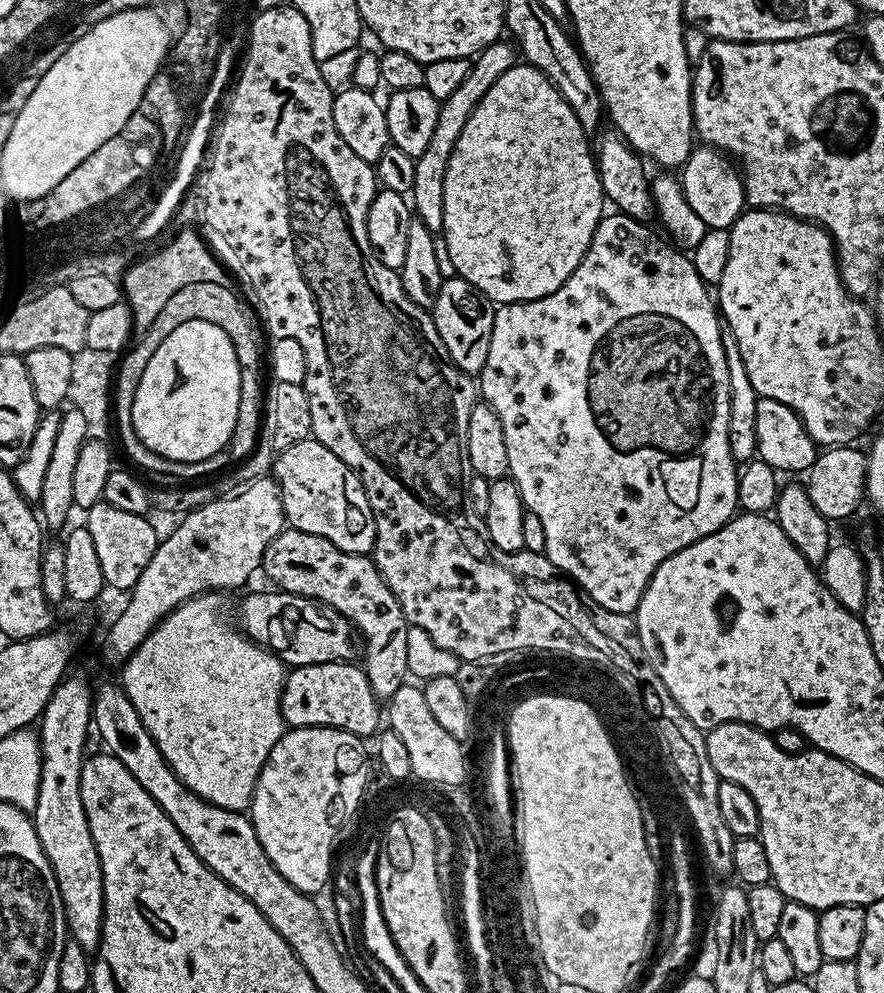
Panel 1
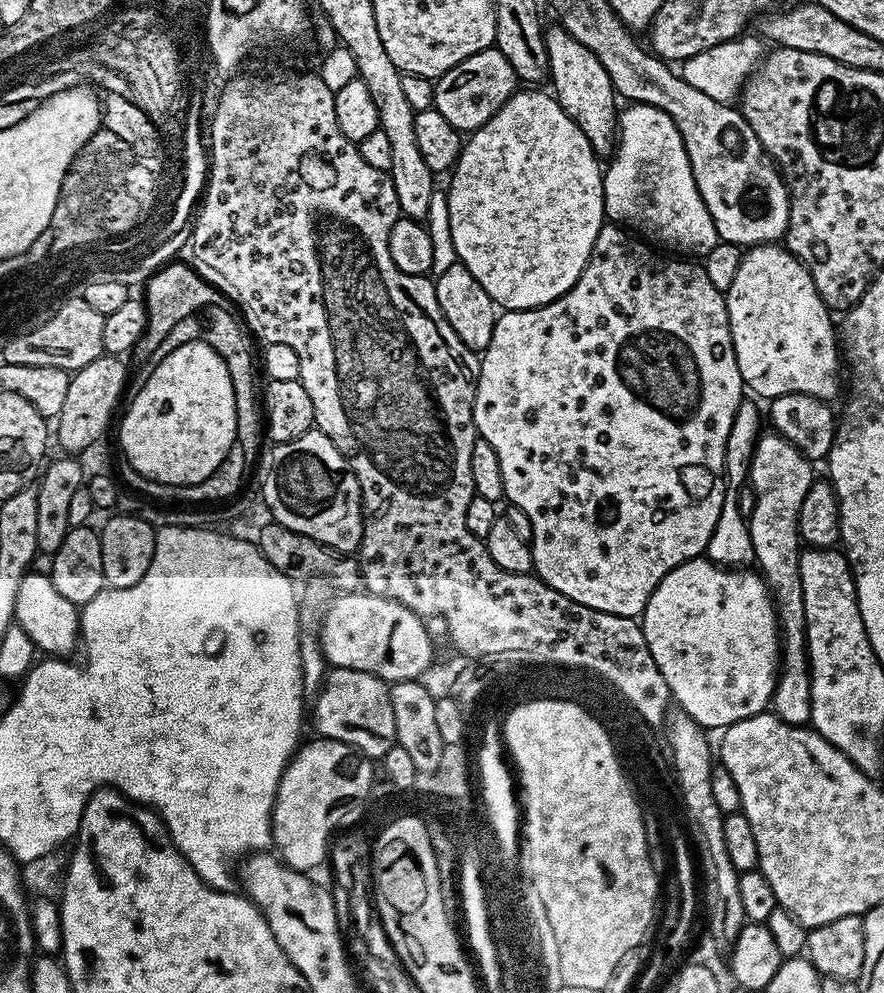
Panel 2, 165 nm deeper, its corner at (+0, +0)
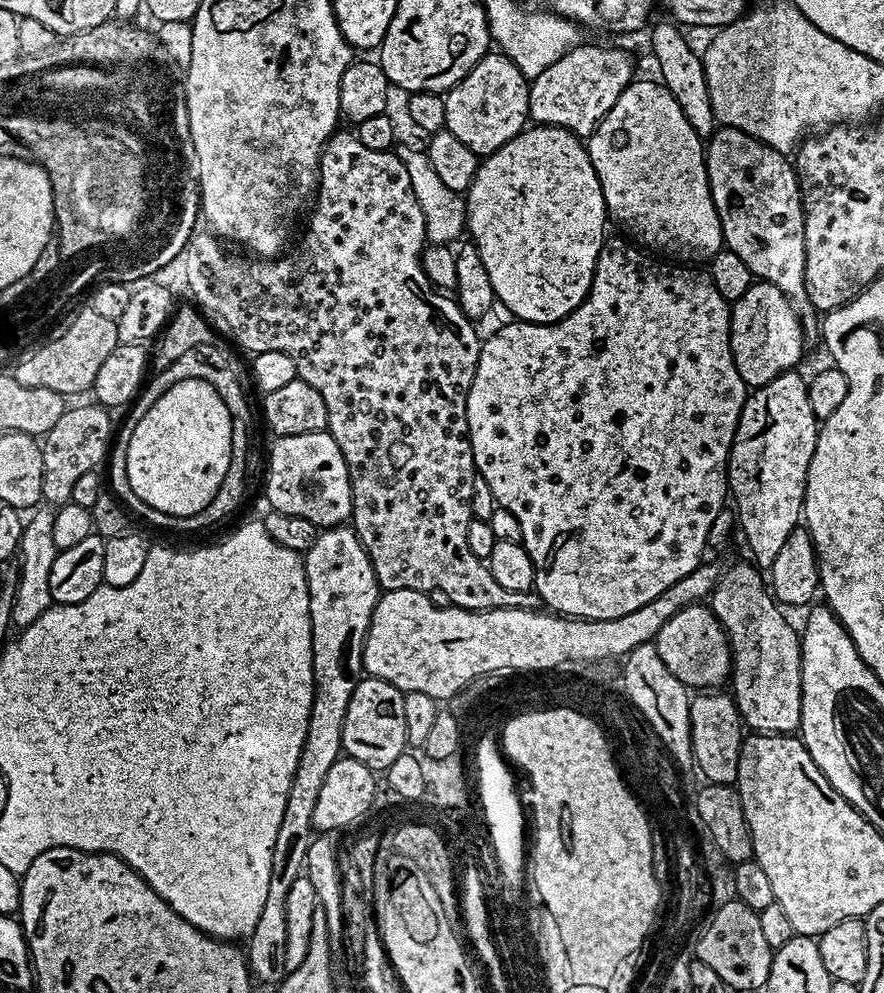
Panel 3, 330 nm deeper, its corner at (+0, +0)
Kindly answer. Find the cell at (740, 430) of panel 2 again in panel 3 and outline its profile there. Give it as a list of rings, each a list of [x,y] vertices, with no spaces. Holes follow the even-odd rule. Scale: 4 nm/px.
[[[755,563],[732,564],[721,571],[712,588],[710,607],[728,636],[728,647],[732,649],[732,671],[730,673],[730,695],[736,701],[740,719],[756,734],[792,734],[799,729],[802,710],[802,658],[800,657],[801,633],[792,629],[784,617],[785,609],[772,595],[766,576]]]

